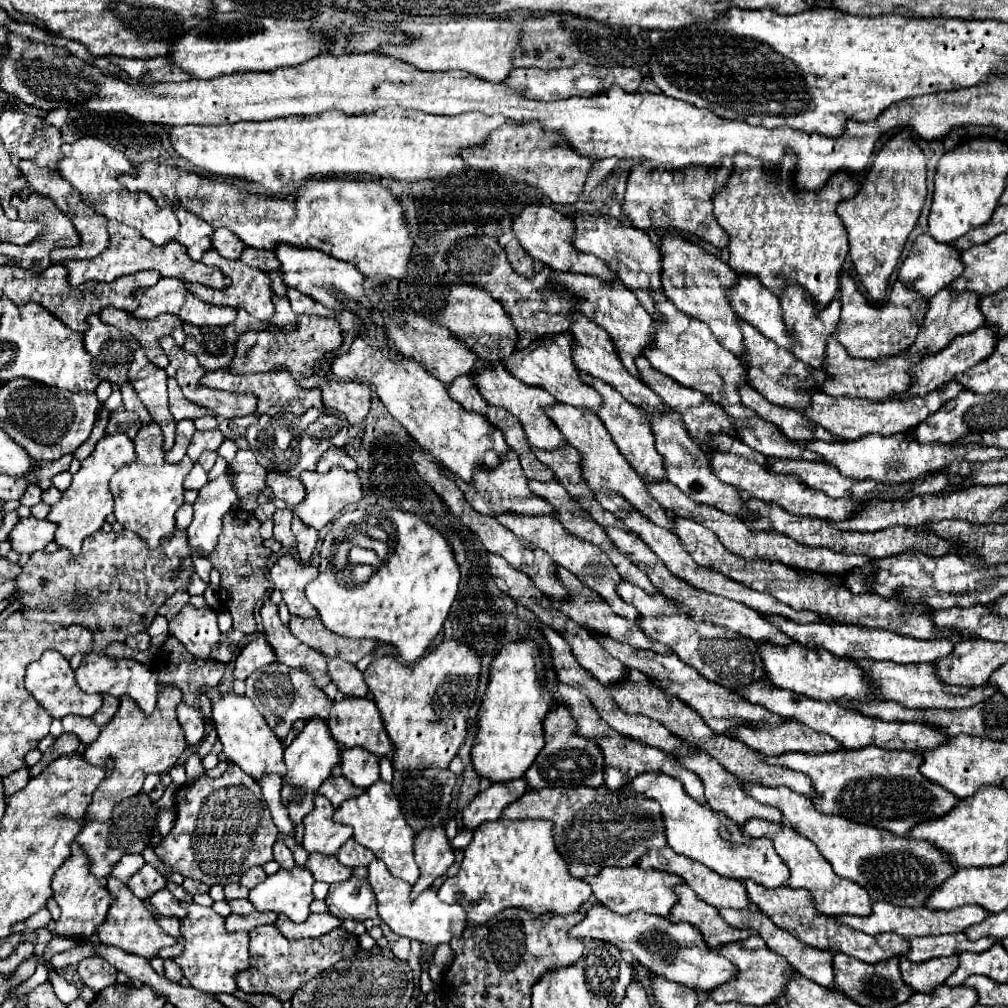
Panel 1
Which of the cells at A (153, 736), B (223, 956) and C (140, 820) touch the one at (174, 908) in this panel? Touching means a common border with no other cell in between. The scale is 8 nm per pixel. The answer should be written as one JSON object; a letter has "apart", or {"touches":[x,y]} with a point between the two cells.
{"A":"apart","B":{"touches":[186,913]},"C":"apart"}

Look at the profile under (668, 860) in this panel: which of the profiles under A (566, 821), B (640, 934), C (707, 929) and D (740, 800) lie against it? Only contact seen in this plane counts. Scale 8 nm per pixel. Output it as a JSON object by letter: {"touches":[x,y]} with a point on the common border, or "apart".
{"A":{"touches":[649,850]},"B":"apart","C":{"touches":[697,896]},"D":"apart"}

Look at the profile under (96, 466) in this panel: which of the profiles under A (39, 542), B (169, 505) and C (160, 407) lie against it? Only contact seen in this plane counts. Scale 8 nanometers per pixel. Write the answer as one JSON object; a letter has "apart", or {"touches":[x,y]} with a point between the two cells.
{"A":{"touches":[55,526]},"B":{"touches":[116,471]},"C":"apart"}

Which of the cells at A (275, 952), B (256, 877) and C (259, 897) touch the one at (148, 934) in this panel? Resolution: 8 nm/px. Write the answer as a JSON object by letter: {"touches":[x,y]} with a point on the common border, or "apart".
{"A":"apart","B":"apart","C":"apart"}

